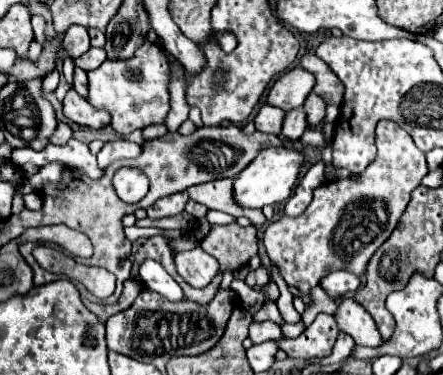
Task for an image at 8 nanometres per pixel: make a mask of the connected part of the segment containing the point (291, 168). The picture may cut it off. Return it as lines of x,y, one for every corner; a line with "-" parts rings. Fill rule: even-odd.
267,147
235,177
235,201
241,207
265,207
283,203
289,199
291,189
295,189
301,167
307,163
307,157
301,151
289,147

